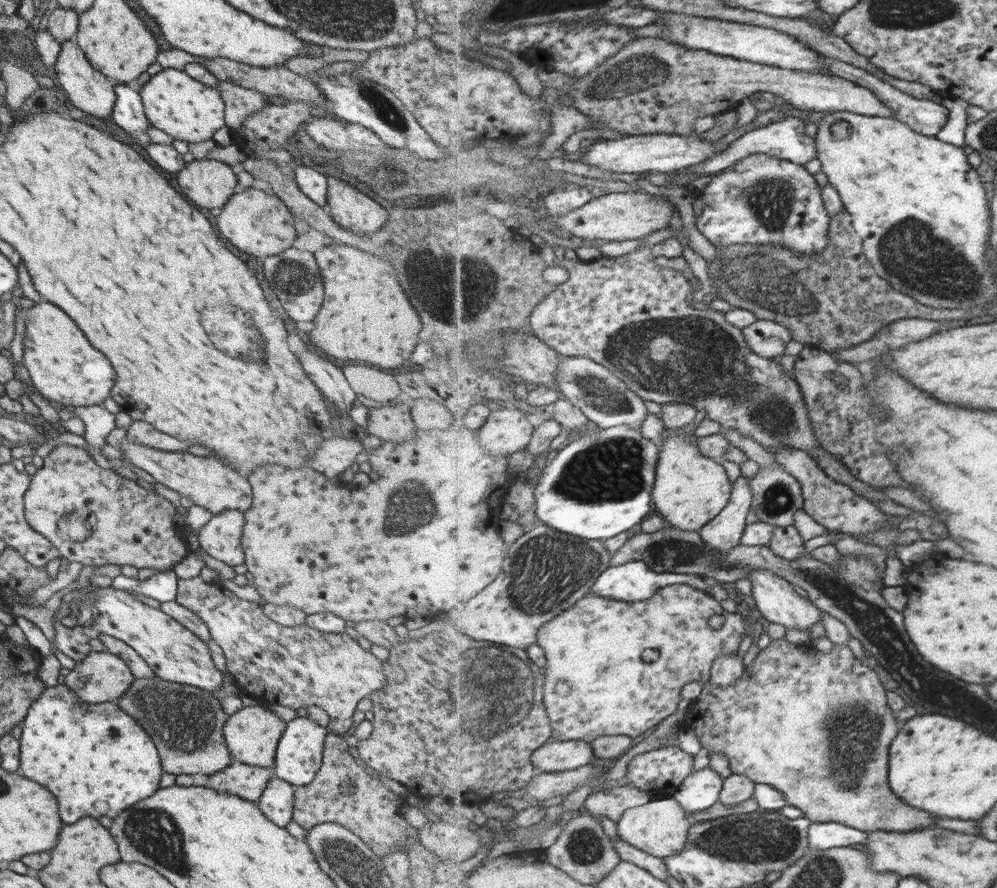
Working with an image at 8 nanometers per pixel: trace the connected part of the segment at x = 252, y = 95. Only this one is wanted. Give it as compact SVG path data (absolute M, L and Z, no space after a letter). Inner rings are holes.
M217 80L216 88L224 102L224 123L230 130L235 130L247 115L265 105L265 96L256 90Z

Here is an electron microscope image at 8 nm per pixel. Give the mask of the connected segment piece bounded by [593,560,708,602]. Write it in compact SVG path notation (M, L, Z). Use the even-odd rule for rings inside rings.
M635 560L627 564L622 564L621 566L610 566L599 576L597 586L593 586L593 592L600 597L611 597L615 600L637 602L637 600L649 600L659 589L683 583L702 591L705 591L708 587L708 582L699 575L681 574L679 572L659 573L653 570L648 563Z

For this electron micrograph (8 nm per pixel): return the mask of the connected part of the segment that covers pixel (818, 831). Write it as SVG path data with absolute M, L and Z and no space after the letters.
M814 822L810 826L809 849L829 850L867 843L867 832L838 822Z

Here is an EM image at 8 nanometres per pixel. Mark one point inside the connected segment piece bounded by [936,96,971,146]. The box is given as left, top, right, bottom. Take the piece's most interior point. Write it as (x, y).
(954, 131)

